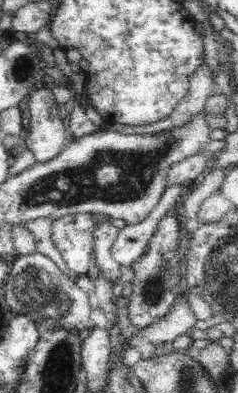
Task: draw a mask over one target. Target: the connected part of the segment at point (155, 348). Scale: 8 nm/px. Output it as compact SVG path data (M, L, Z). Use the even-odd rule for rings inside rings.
M187 293L179 294L167 315L145 329L135 330L135 335L126 341L126 349L135 348L143 361L172 353L175 337L190 334L197 320L189 307Z

